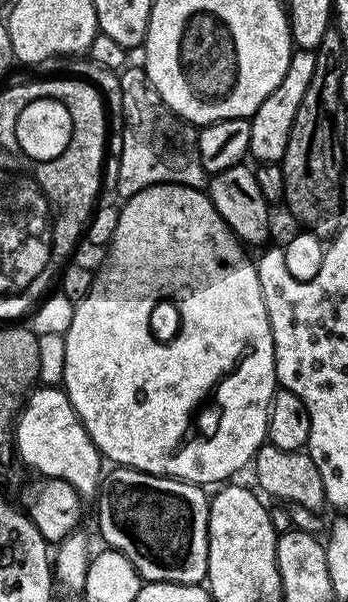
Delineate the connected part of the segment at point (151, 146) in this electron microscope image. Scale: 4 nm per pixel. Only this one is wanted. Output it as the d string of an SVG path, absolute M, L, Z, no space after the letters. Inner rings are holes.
M128 65L119 74L121 84L121 108L123 120L121 123L121 164L117 168L117 184L114 193L120 194L120 199L132 198L150 186L164 186L166 182L174 186L188 186L194 190L203 190L208 185L209 175L207 169L201 164L199 155L199 130L192 123L178 118L168 106L163 103L161 96L147 79L146 69L142 65Z

